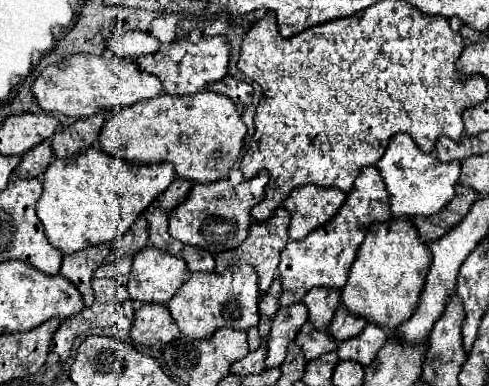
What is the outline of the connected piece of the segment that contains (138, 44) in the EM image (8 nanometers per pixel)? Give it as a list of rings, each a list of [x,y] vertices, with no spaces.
[[[114,32],[108,40],[108,48],[120,58],[130,58],[156,52],[160,40],[150,32]]]

